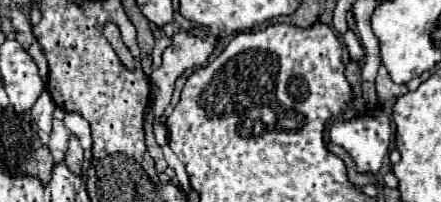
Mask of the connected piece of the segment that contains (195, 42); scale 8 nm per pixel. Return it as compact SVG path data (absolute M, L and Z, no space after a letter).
M179 31L177 35L173 35L173 43L163 53L161 67L151 73L151 81L159 87L159 93L153 101L155 117L161 117L165 107L169 105L173 85L181 77L181 73L185 69L203 65L207 61L207 57L213 53L213 47L219 39L221 37L203 39L203 37L189 35L185 31Z

